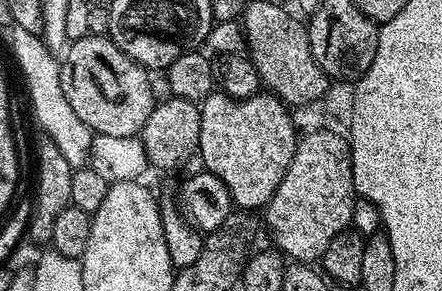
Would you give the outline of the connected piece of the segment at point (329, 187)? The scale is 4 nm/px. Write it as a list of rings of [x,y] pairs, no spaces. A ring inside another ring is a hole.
[[[328,127],[317,129],[306,137],[304,134],[295,147],[295,155],[291,159],[291,167],[287,167],[287,175],[283,175],[283,183],[279,183],[275,195],[263,210],[269,237],[274,241],[272,244],[290,262],[320,262],[323,251],[327,251],[331,244],[331,239],[352,226],[353,204],[358,199],[357,189],[353,185],[353,151],[349,147],[348,136],[333,133]]]

